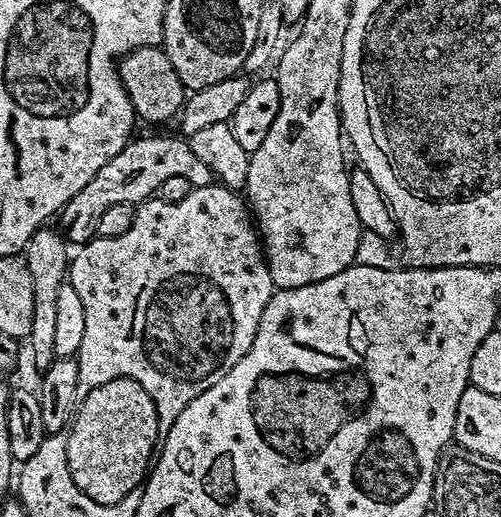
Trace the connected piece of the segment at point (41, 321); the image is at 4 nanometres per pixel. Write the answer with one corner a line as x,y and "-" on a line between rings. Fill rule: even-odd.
45,225
35,231
30,237
22,254
30,269
30,285
34,289
34,321
30,321
30,333
26,340
27,346
32,346
32,359
40,369
52,364
57,358
54,349
54,333
57,322
58,289
66,281
66,272
70,262
70,247
65,236
51,231
51,226

